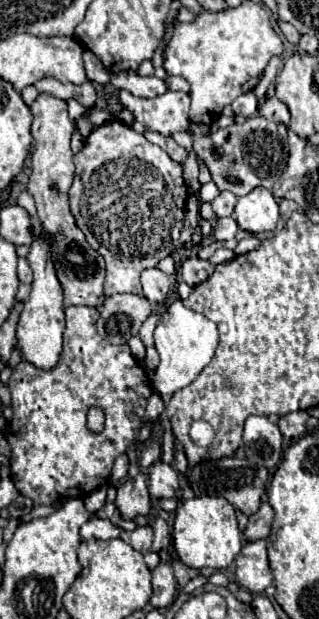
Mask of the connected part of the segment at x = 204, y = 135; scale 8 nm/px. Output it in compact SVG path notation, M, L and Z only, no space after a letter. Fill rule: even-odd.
M252 116L244 124L232 124L216 132L208 132L206 126L192 124L190 134L194 142L192 144L194 152L208 166L218 190L228 190L236 196L246 196L258 186L272 190L272 186L286 168L288 160L286 126L268 122L262 116Z

